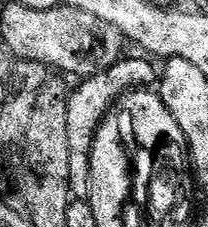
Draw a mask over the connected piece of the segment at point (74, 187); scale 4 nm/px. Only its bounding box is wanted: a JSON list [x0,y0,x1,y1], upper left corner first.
[67,55,159,201]

